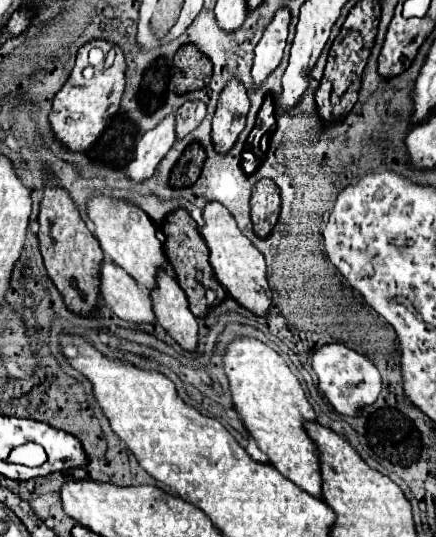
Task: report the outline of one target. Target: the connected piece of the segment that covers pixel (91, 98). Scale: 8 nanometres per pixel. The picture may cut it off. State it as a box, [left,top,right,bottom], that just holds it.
[49,38,127,150]

